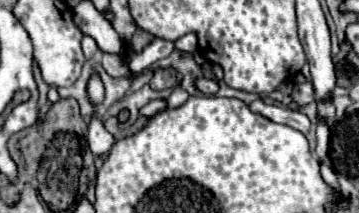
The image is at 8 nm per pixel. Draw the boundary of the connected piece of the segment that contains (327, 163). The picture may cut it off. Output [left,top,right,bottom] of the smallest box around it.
[320,158,338,189]

